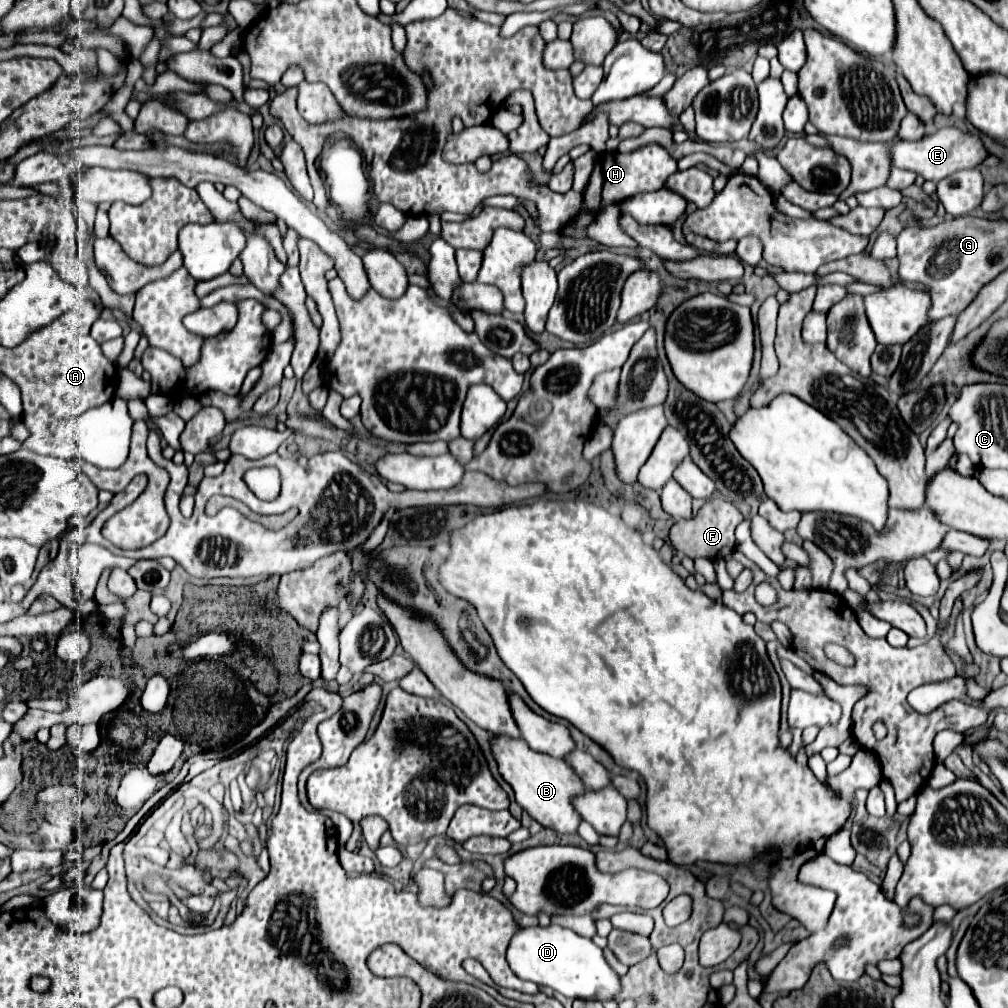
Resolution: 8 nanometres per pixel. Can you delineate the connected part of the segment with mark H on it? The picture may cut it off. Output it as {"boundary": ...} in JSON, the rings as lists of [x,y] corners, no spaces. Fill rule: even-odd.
{"boundary":[[[650,142],[646,146],[640,146],[634,152],[600,152],[600,156],[594,162],[594,170],[590,174],[588,186],[582,192],[582,206],[578,216],[588,214],[592,218],[596,218],[606,206],[622,202],[630,196],[642,194],[642,192],[656,192],[664,186],[666,178],[670,174],[674,174],[676,168],[676,160],[656,142]]]}

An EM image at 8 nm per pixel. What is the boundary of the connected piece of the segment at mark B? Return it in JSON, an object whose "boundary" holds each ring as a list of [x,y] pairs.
{"boundary":[[[492,736],[492,750],[500,768],[500,774],[504,780],[512,786],[516,794],[516,802],[544,828],[550,828],[560,834],[576,834],[578,826],[582,822],[582,816],[578,816],[578,810],[574,808],[572,800],[574,796],[582,796],[586,792],[584,784],[580,782],[580,776],[566,764],[564,760],[538,754],[530,750],[530,746],[518,738],[508,736]]]}

